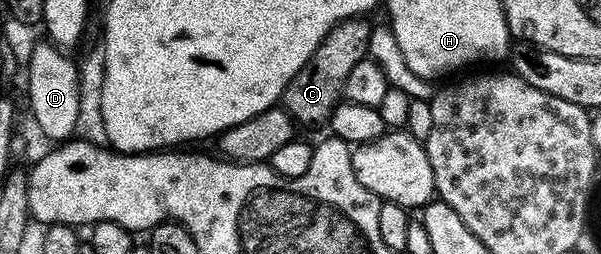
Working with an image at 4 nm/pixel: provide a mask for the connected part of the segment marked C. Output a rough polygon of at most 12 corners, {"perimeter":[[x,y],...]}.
{"perimeter":[[340,20],[287,82],[298,125],[324,125],[373,28]]}

